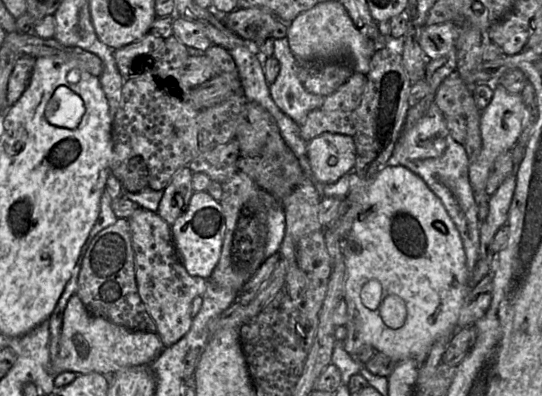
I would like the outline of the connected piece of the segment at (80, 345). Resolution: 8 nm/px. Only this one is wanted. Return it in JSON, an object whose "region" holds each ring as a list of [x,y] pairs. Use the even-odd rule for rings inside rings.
{"region":[[[77,294],[72,295],[64,310],[58,354],[51,360],[55,374],[72,371],[77,374],[115,373],[130,366],[150,366],[164,350],[157,333],[130,330],[92,314]]]}

